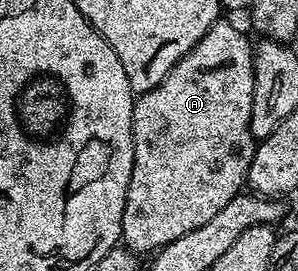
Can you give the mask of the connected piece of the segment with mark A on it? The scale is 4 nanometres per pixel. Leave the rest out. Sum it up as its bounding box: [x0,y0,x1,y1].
[122,19,256,255]

